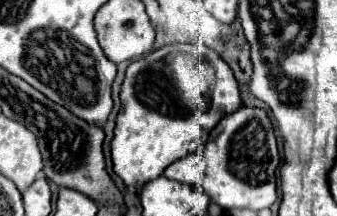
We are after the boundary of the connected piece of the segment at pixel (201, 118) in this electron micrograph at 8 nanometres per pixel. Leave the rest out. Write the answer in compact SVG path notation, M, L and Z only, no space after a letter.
M202 43L164 45L162 49L156 49L140 57L138 61L130 63L126 71L126 79L122 83L120 101L122 101L122 109L116 117L116 129L110 147L112 147L114 173L128 187L148 183L160 177L170 163L200 151L202 137L206 137L222 117L234 113L242 105L238 83L234 79L232 69L216 51L204 47Z

